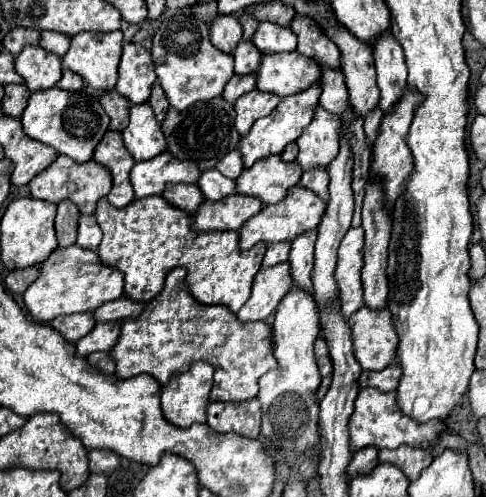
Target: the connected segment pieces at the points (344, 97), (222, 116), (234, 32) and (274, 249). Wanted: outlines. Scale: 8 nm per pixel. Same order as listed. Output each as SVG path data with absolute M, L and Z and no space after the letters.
M325 67L321 71L323 71L323 75L321 75L323 93L319 97L319 105L333 115L343 115L349 107L349 95L347 95L343 73L341 71L325 71Z
M155 83L153 89L151 89L151 97L147 101L155 113L155 119L157 121L163 121L161 123L161 131L167 139L167 151L173 153L177 159L187 159L187 161L193 161L201 167L201 171L207 171L207 169L213 169L215 163L227 155L229 151L237 149L241 137L233 125L233 119L235 119L235 111L233 111L233 105L225 103L223 97L215 97L211 101L205 101L205 103L199 103L197 109L189 109L189 111L177 111L177 109L169 109L169 101L165 99L163 91L161 91L161 85Z
M217 15L211 23L211 43L217 45L223 53L233 53L237 43L243 37L241 23L235 15Z
M281 241L281 243L271 243L265 251L265 257L263 257L263 267L271 267L271 265L277 265L277 263L283 263L287 261L289 257L289 243L287 241Z

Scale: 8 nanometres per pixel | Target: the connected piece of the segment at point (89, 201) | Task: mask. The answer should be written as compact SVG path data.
M57 155L55 163L51 163L51 167L47 171L41 171L37 177L31 179L29 189L31 189L31 197L43 199L49 203L57 203L61 199L71 199L79 207L81 213L91 215L95 211L97 201L111 191L111 173L95 161L75 163L73 159L69 159L65 155Z

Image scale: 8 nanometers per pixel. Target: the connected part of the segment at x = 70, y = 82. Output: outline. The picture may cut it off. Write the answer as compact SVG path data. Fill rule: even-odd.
M63 71L63 77L57 83L57 87L65 89L65 91L81 91L83 79L77 73L73 73L73 71Z

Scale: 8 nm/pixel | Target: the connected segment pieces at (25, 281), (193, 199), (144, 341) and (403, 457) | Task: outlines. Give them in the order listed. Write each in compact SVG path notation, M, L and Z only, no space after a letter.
M25 267L25 269L15 269L7 275L5 285L13 291L13 293L23 293L29 283L37 277L37 267Z
M177 183L177 185L165 185L161 197L171 203L177 209L183 209L187 213L197 209L197 203L203 199L201 191L197 191L197 185L187 185L187 183Z
M173 269L165 277L161 293L145 305L139 317L121 323L121 335L109 351L115 361L115 377L129 379L147 373L165 387L171 377L189 371L197 361L215 367L211 401L243 401L257 395L257 381L277 363L271 347L271 327L267 323L241 323L221 305L197 303L185 287L185 269Z
M401 445L397 449L381 449L379 451L379 463L393 463L407 475L409 481L415 481L425 467L429 467L433 461L431 449L417 449L409 445Z

